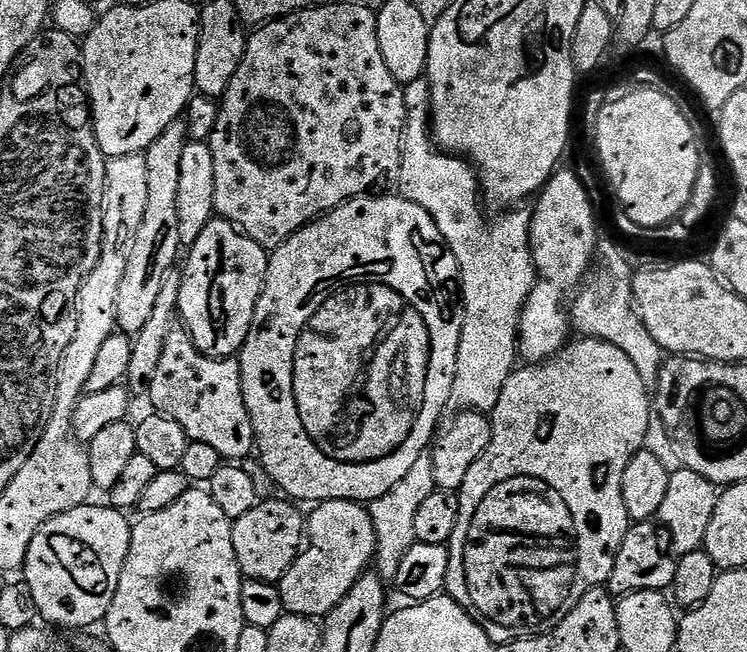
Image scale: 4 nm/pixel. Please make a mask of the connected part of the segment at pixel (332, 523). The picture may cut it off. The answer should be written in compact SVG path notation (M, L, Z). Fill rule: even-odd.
M325 500L313 508L316 509L312 516L310 512L306 520L306 536L310 543L279 580L278 587L285 612L323 618L346 598L346 594L350 594L354 582L369 571L376 555L376 535L371 511L363 503Z

